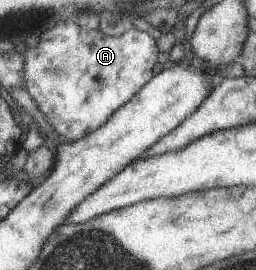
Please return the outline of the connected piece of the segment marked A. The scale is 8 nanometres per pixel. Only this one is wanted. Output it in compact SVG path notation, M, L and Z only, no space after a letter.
M56 22L39 33L38 39L29 44L23 55L24 87L34 101L38 111L66 141L76 141L102 125L123 103L126 103L152 77L152 67L158 55L155 39L148 33L126 26L119 36L107 36L98 28L80 28L77 22Z

